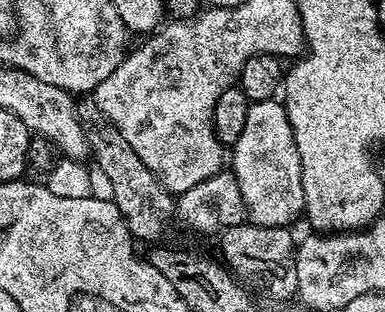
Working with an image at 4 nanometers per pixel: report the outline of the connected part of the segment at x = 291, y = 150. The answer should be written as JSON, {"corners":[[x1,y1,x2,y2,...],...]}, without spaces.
{"corners":[[279,99,249,103,242,138,230,152,230,171,235,174,247,219,267,228,288,228,304,216,302,166,298,146,283,103]]}

